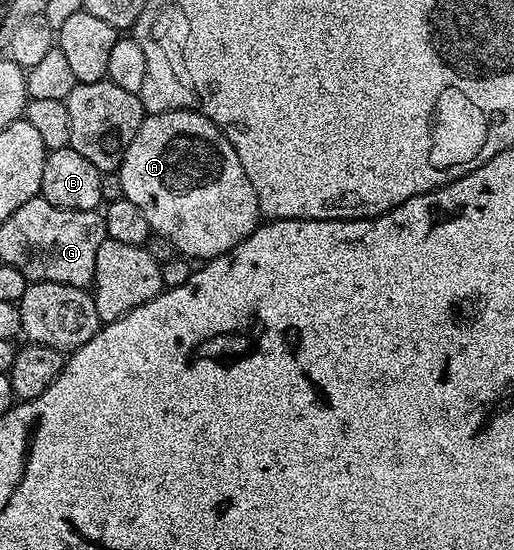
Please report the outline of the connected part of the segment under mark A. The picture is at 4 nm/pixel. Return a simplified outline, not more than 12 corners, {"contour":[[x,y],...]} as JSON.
{"contour":[[146,115],[124,197],[178,254],[231,253],[261,208],[211,119]]}

